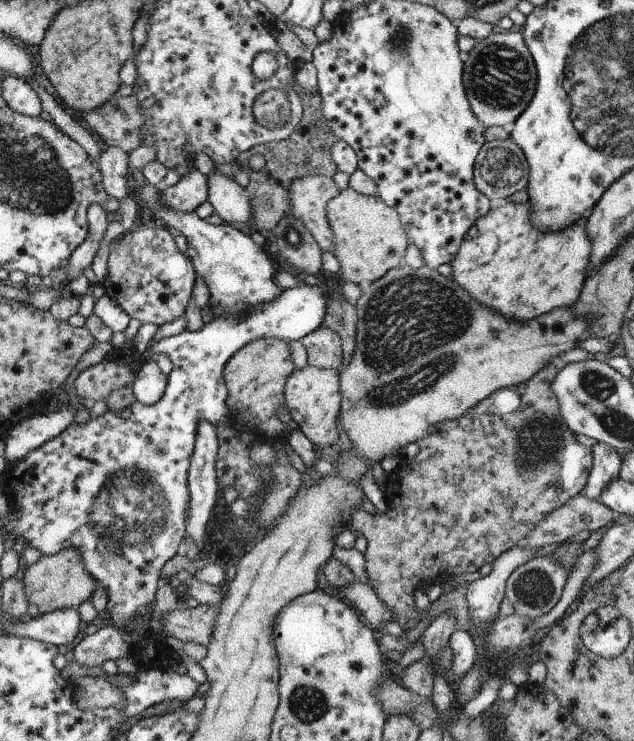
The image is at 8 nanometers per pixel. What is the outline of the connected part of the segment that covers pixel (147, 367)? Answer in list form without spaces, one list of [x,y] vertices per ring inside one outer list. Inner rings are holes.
[[[156,359],[141,366],[136,371],[132,392],[135,398],[142,404],[156,404],[165,393],[167,376],[160,370]]]

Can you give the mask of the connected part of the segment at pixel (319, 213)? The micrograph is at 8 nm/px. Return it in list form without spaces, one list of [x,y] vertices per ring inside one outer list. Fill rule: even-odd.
[[[306,175],[293,180],[288,188],[292,216],[304,223],[322,251],[334,250],[334,233],[327,219],[327,204],[337,194],[340,194],[338,187],[327,175]]]

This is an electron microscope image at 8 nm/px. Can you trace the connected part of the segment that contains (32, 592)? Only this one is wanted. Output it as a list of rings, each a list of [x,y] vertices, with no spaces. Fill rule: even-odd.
[[[67,548],[54,556],[41,556],[37,562],[26,568],[22,584],[28,606],[36,605],[43,613],[77,608],[82,602],[90,601],[98,588],[90,572],[84,568],[80,551],[74,548]]]

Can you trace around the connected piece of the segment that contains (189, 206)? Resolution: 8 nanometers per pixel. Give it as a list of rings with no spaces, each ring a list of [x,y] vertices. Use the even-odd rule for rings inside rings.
[[[195,168],[184,175],[177,184],[163,186],[160,190],[160,202],[166,208],[172,208],[182,214],[195,212],[207,200],[208,177]]]

